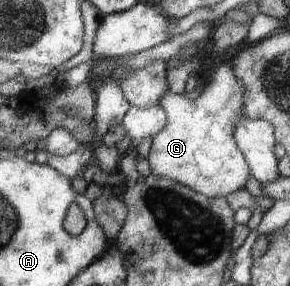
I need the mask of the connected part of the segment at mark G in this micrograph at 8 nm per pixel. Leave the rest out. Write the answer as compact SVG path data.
M230 59L216 68L212 80L204 87L199 97L190 100L186 94L169 92L160 104L168 113L168 124L153 138L148 155L147 161L151 164L152 174L175 180L208 197L227 197L237 190L244 189L252 172L235 137L237 124L245 112L244 93L247 93L245 86L234 72Z

